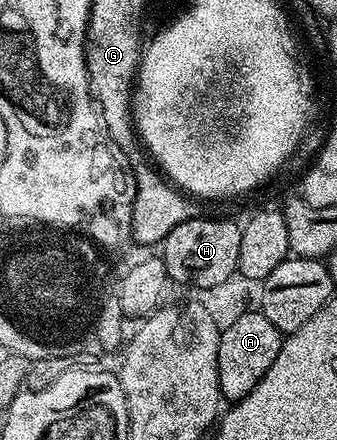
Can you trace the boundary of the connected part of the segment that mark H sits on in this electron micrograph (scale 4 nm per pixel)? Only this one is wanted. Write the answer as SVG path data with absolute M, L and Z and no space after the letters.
M206 215L191 217L185 223L173 227L173 231L169 231L169 235L161 243L161 256L168 278L174 284L176 281L179 285L192 285L197 291L224 282L237 273L241 235L239 221L218 221L217 218Z

